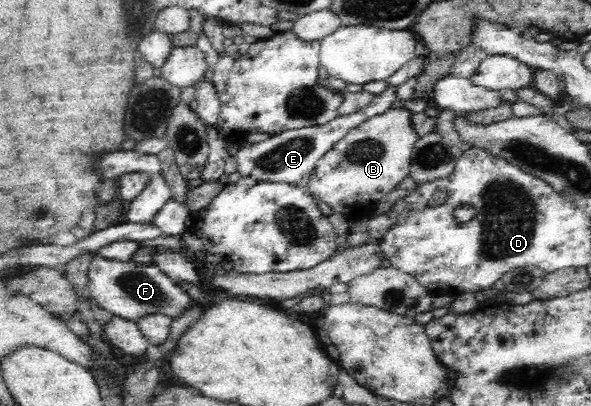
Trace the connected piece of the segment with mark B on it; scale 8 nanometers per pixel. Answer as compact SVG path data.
M390 108L385 113L373 116L350 129L316 164L307 185L307 192L313 199L321 198L333 211L343 213L351 222L366 217L371 209L398 187L410 172L413 144L418 138L410 124L410 113L406 108Z

